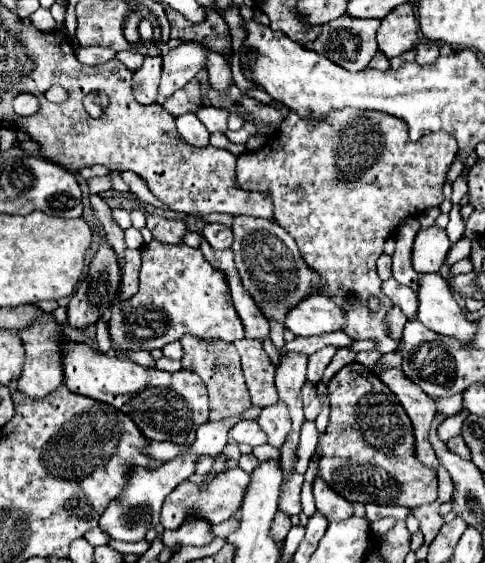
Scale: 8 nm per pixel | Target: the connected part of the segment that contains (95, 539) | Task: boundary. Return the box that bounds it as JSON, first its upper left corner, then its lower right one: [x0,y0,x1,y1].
[85,528,111,546]

